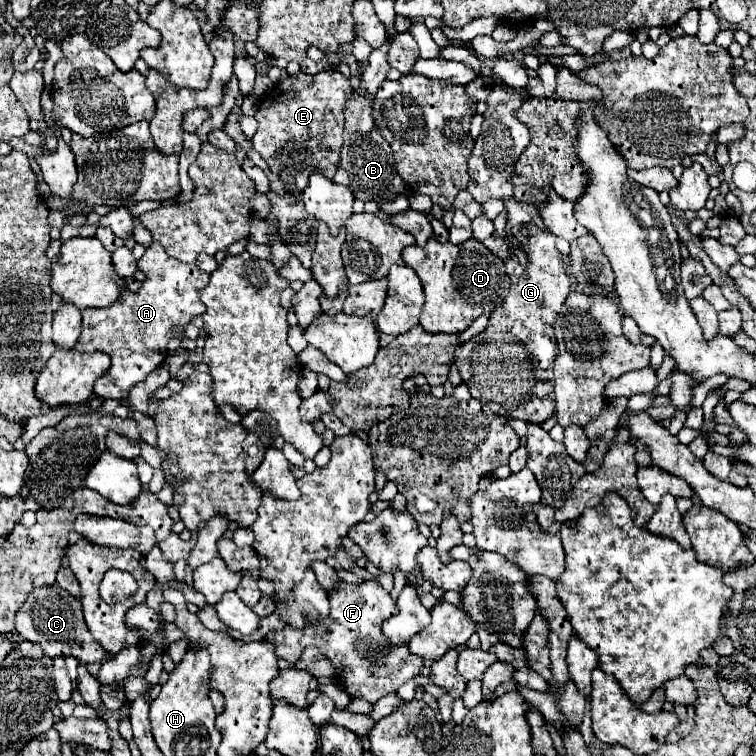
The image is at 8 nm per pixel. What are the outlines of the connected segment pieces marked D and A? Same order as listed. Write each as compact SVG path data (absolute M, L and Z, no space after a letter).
M430 239L426 247L410 245L402 251L402 259L416 271L422 281L426 303L420 313L420 325L426 333L462 333L480 315L492 313L494 307L508 295L510 279L502 259L476 239L468 239L462 245L438 243Z
M152 243L142 259L138 261L138 269L146 275L142 281L142 287L138 293L124 293L116 303L104 309L84 309L82 311L82 331L78 338L76 348L78 351L108 353L112 359L112 367L94 383L94 393L102 399L124 399L128 397L128 391L144 381L158 365L162 365L168 357L166 345L172 339L172 327L184 327L194 317L204 313L202 301L198 299L198 293L210 283L210 275L204 271L198 271L194 263L182 263L178 259L172 259L166 255L162 247Z

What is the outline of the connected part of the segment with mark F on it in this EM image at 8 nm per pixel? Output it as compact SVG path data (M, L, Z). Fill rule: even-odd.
M340 581L338 589L330 591L328 597L330 615L316 627L298 631L288 625L282 631L266 637L266 641L274 645L274 651L276 655L280 655L280 659L286 659L294 665L300 659L302 651L314 645L334 665L336 677L344 679L340 681L344 691L350 697L366 699L370 703L376 703L384 695L398 691L400 685L420 675L424 661L408 651L408 643L390 645L390 641L382 633L382 623L396 615L398 607L378 581L364 581L362 585L350 585Z

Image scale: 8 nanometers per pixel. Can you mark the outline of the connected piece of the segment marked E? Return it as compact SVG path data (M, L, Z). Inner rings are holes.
M322 71L316 75L298 73L296 77L290 75L288 79L276 83L260 101L258 111L254 115L258 121L256 135L252 137L254 149L262 155L262 159L270 167L270 171L278 173L280 179L294 191L304 191L308 177L314 171L320 171L328 179L332 179L332 175L336 173L336 169L340 165L340 149L344 145L344 141L342 141L344 109L346 109L346 101L350 97L350 93L352 93L350 81L344 75L340 75L338 71Z

